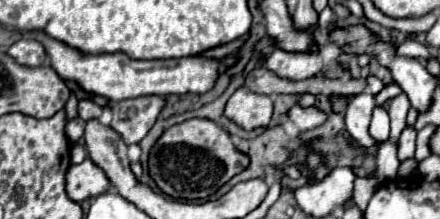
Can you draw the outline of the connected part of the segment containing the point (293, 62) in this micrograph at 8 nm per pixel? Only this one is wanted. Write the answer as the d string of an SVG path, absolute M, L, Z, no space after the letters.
M313 48L311 54L291 54L291 52L275 50L265 60L265 66L279 78L305 80L309 76L319 74L323 68L323 62L321 62L321 54L317 48Z

